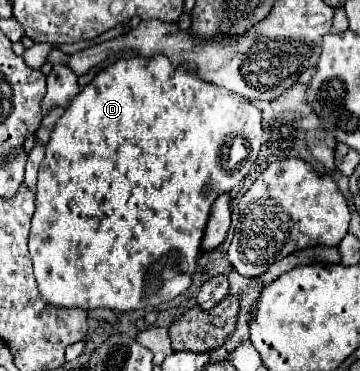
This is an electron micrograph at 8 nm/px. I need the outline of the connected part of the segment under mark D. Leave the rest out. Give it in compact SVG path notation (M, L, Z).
M156 55L152 59L142 59L142 57L120 59L114 65L100 71L98 77L74 97L66 113L54 125L52 137L46 143L46 157L38 171L36 211L30 223L28 251L34 265L34 277L38 283L40 297L54 307L80 307L86 311L90 309L136 311L144 307L158 307L160 303L184 293L192 285L192 277L196 273L196 261L202 251L202 237L212 203L218 199L218 195L232 191L238 185L238 181L248 175L256 159L258 141L254 141L254 151L252 151L252 147L248 147L252 145L252 141L246 139L246 133L262 133L262 115L252 103L240 101L226 89L202 81L198 75L192 73L192 69L186 67L174 69L164 55Z

